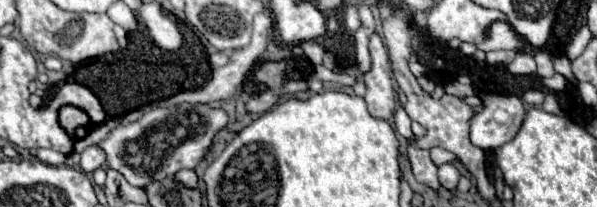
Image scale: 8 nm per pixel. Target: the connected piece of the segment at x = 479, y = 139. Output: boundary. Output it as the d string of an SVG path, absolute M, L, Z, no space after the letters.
M484 95L484 107L470 119L470 141L484 149L498 149L518 133L524 119L522 99L516 95Z

